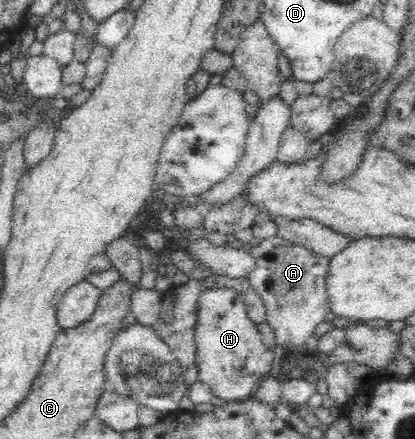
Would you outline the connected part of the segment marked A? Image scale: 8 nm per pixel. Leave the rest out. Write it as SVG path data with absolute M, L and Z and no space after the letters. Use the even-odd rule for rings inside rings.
M269 237L249 249L249 253L256 259L255 269L248 275L251 287L262 297L266 307L266 322L275 332L278 349L281 352L289 352L294 347L301 347L306 339L313 335L315 326L325 319L330 312L325 291L325 277L327 277L327 265L329 258L311 251L298 243L291 243L281 237Z

